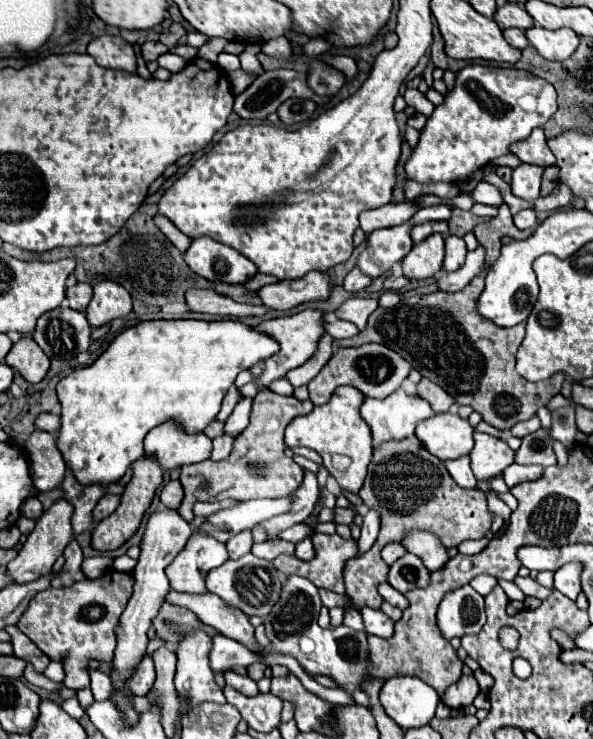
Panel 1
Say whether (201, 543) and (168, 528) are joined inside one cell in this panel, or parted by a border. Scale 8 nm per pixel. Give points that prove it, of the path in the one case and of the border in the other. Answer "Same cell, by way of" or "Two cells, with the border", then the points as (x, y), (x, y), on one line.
Two cells, with the border (171, 589), (166, 569), (172, 563), (172, 560), (184, 549), (186, 542), (192, 535), (193, 528)

